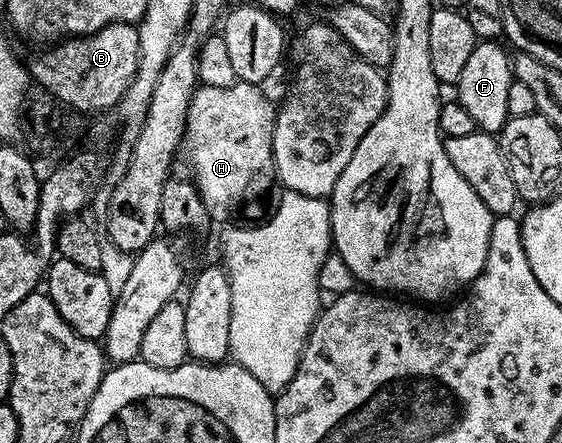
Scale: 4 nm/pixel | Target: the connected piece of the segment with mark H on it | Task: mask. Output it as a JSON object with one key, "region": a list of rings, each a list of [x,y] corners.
{"region":[[[238,81],[231,87],[201,85],[193,92],[193,98],[189,101],[183,130],[183,149],[185,145],[185,157],[189,160],[188,172],[197,187],[197,194],[203,201],[210,222],[227,220],[244,201],[267,192],[269,184],[274,184],[273,128],[277,110],[274,102],[265,98],[263,90],[261,85],[252,85],[246,81]]]}

